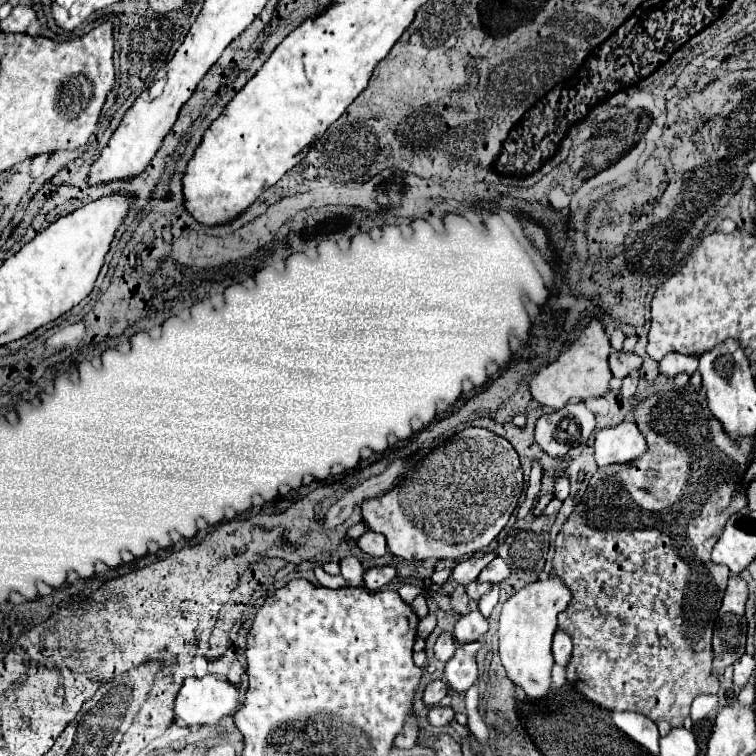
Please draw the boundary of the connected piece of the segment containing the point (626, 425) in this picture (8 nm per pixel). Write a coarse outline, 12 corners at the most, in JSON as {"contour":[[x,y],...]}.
{"contour":[[633,422],[595,434],[597,466],[625,464],[647,444]]}

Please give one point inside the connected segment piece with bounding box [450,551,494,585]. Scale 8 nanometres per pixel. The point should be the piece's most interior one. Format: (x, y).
(466, 571)

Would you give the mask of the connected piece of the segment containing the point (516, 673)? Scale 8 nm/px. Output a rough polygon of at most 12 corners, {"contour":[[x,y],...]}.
{"contour":[[559,578],[503,604],[501,662],[531,700],[551,686],[551,638],[571,602]]}

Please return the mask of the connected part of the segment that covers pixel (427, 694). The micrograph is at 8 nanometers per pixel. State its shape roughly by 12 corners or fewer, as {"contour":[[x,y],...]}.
{"contour":[[433,680],[423,692],[423,702],[435,706],[445,694],[447,684]]}

